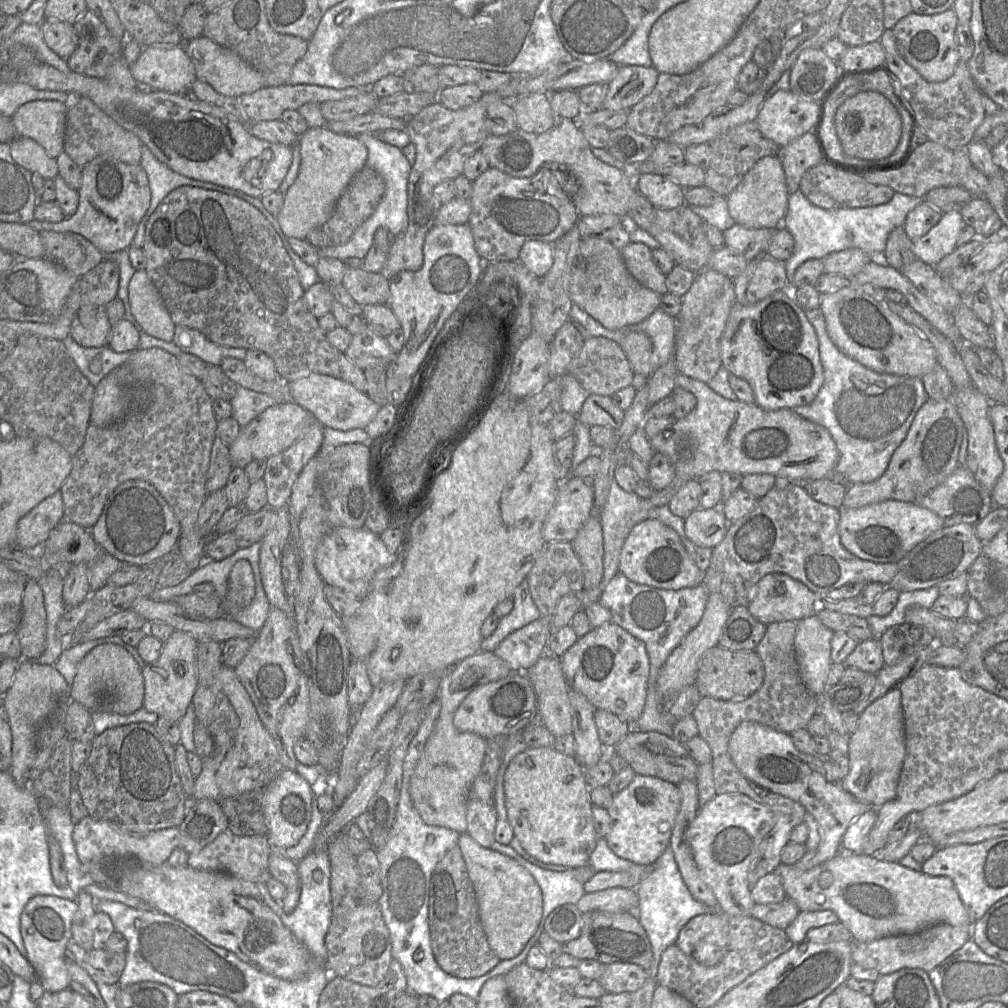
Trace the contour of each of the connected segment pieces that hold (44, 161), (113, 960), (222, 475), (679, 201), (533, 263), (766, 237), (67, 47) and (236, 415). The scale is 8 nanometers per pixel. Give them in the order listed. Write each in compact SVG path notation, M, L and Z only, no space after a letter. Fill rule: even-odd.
M17 137L12 140L10 154L17 164L46 180L54 180L58 176L56 159L50 158L44 148L31 138Z
M91 949L82 968L95 982L118 985L126 964L126 953L113 953L105 949Z
M216 437L210 455L209 468L206 473L206 490L212 493L225 488L233 464L230 459L229 450L219 437Z
M642 173L635 177L635 186L655 208L674 209L685 205L685 189L667 176Z
M531 240L523 244L518 260L537 277L544 277L554 261L554 243Z
M735 223L723 232L725 246L752 261L766 253L774 233L770 228L747 228Z
M48 18L40 25L47 46L59 57L67 60L78 44L78 37L72 25Z
M237 385L236 393L230 401L232 417L243 428L267 408L277 404L277 401L264 393L256 392Z

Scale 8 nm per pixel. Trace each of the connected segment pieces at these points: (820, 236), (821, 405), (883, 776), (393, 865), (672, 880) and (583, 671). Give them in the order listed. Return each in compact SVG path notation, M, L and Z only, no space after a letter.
M800 189L789 195L787 212L782 222L782 226L794 238L794 253L784 262L788 290L792 293L795 289L791 286L794 273L807 260L822 260L831 253L852 248L862 250L871 258L881 258L890 232L903 226L908 213L922 201L923 198L895 192L888 203L878 206L823 209L810 203Z
M820 308L805 310L805 315L814 327L818 338L824 383L812 402L792 410L829 431L839 453L835 470L842 474L843 479L840 484L845 486L846 490L850 484L873 482L887 469L894 451L905 439L916 413L928 399L922 378L877 373L863 366L842 353L831 341Z
M894 688L876 699L859 715L856 730L850 735L849 772L841 781L843 789L859 801L877 809L896 796L906 754L901 691Z
M435 699L427 707L425 717L409 744L403 762L402 785L395 822L386 845L377 851L382 884L382 895L378 903L390 932L392 957L402 965L407 979L407 991L405 992L417 996L433 996L439 1002L449 1000L451 995L460 993L477 1001L480 990L486 981L496 975L505 975L515 966L525 962L529 950L538 943L545 922L540 921L536 931L519 955L500 960L495 968L480 977L462 979L451 976L444 972L435 960L428 924L430 879L436 864L445 853L458 845L461 834L448 828L425 824L413 805L409 788L412 775L440 715L440 709L441 702L439 699Z
M669 845L652 865L648 876L638 885L636 894L638 897L638 920L646 931L653 953L653 961L648 969L648 976L656 979L661 955L667 947L675 944L681 928L693 917L713 910L691 895Z
M611 621L580 637L559 660L569 689L583 694L597 710L609 711L636 729L635 724L646 704L650 675L650 660L644 642Z

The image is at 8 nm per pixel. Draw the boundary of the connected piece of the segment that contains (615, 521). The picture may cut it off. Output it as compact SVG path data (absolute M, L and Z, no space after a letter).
M613 480L610 485L606 503L604 507L597 513L599 514L599 519L603 531L604 549L603 578L601 586L605 586L619 572L621 549L632 528L636 524L648 519L657 519L666 526L674 529L678 533L687 552L690 554L698 568L703 572L709 568L713 549L699 547L695 545L691 540L689 540L685 535L684 518L673 515L670 512L668 506L654 506L649 499L640 498L634 492L624 491L618 485L618 483Z

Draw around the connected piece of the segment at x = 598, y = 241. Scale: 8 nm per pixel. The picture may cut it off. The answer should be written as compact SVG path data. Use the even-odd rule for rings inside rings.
M585 237L581 240L571 269L569 296L602 326L609 330L637 324L660 308L662 296L641 285L627 270L621 251L609 241L598 237Z

